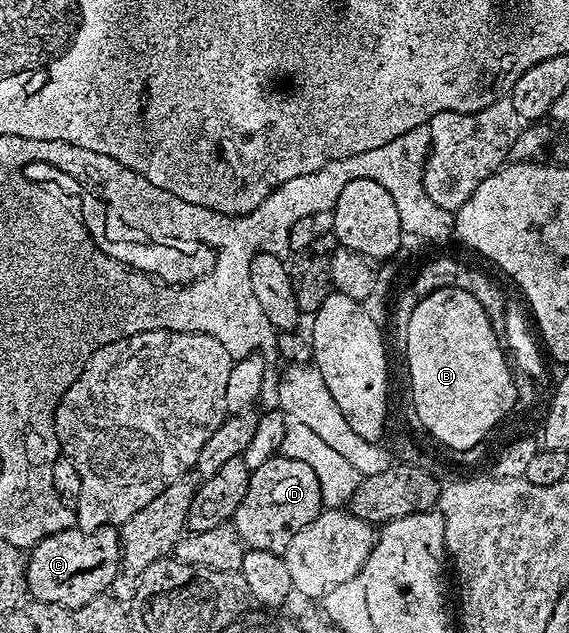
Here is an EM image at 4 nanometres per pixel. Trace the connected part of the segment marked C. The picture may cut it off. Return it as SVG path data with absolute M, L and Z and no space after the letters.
M73 528L43 538L31 547L24 567L29 595L37 602L58 604L76 610L103 595L112 579L121 577L120 531L105 528L95 532Z

